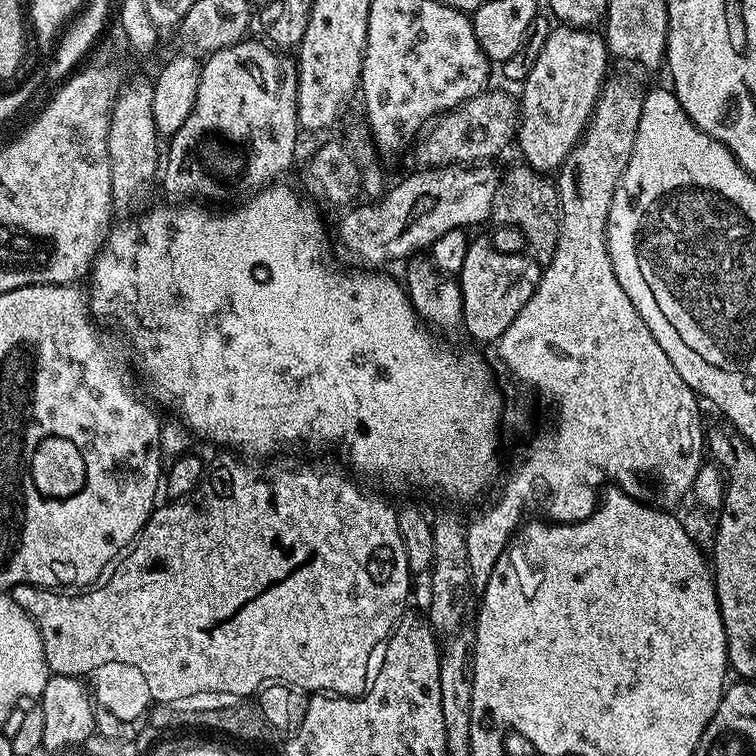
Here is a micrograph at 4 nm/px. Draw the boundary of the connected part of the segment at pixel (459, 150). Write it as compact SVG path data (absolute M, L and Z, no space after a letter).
M485 90L480 95L459 104L452 111L445 112L419 137L421 140L416 148L416 156L421 160L421 165L472 166L477 162L488 162L491 161L488 160L491 156L498 155L511 140L513 143L517 139L517 97L492 91Z

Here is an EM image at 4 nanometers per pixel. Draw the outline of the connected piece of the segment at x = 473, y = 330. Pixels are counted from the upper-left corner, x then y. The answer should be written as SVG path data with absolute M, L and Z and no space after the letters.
M473 239L466 250L466 262L462 262L462 270L458 273L464 307L463 331L468 331L476 340L499 341L534 294L541 271L541 265L531 255L499 252L490 241Z

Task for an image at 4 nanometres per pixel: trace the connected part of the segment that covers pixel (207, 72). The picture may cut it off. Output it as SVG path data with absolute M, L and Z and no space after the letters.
M245 38L240 41L239 44L231 44L230 46L226 46L222 50L218 50L217 52L211 53L203 61L201 70L200 70L200 81L198 82L198 98L194 102L194 110L190 114L190 118L186 118L186 122L182 122L182 130L178 130L175 132L173 136L170 137L170 143L172 144L169 146L167 145L166 148L166 159L163 161L162 164L162 184L164 180L164 192L168 196L173 196L171 199L176 202L188 202L191 201L193 198L199 198L201 201L204 202L212 202L208 200L232 200L228 202L240 202L243 201L245 198L252 195L253 192L265 187L269 182L275 181L277 178L283 177L280 176L283 174L284 171L287 170L288 167L292 164L292 159L296 156L296 132L299 133L301 131L300 123L298 122L298 116L296 114L296 62L295 59L291 55L285 54L283 51L277 50L267 43L261 42L259 39L252 40L253 38Z

